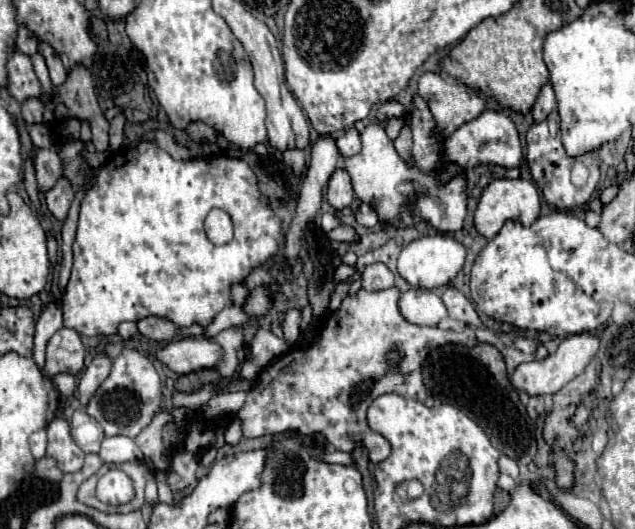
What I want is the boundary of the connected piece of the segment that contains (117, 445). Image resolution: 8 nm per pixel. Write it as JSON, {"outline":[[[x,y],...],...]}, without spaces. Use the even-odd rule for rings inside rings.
{"outline":[[[111,436],[105,438],[101,444],[101,452],[99,456],[105,462],[113,462],[113,464],[121,464],[121,462],[135,462],[143,458],[141,448],[127,436]]]}

